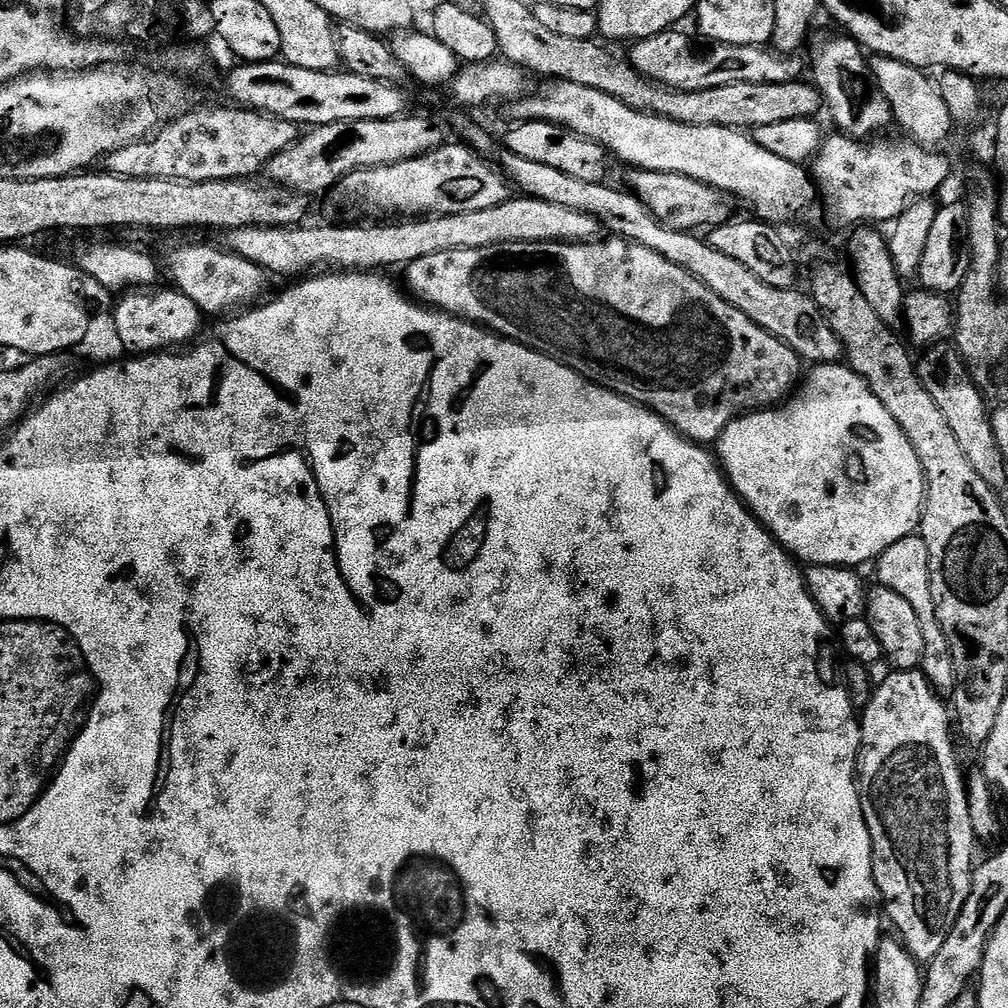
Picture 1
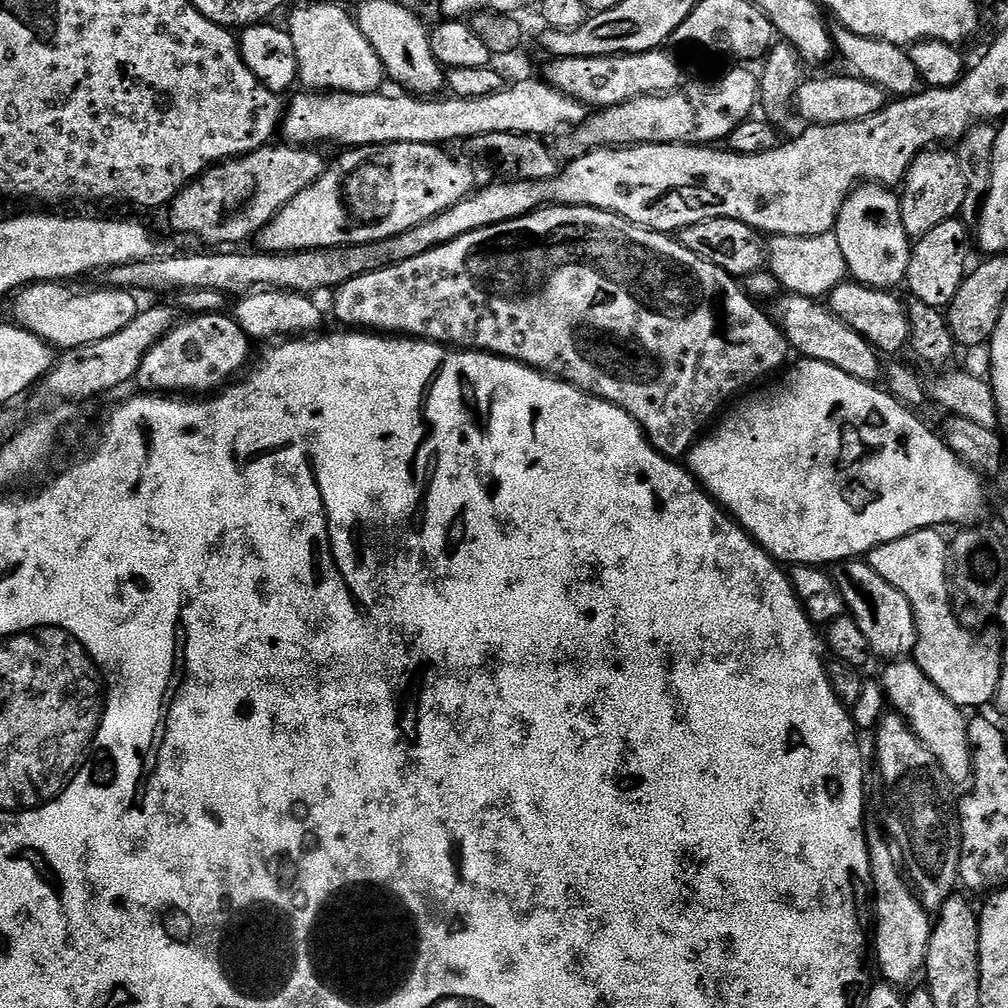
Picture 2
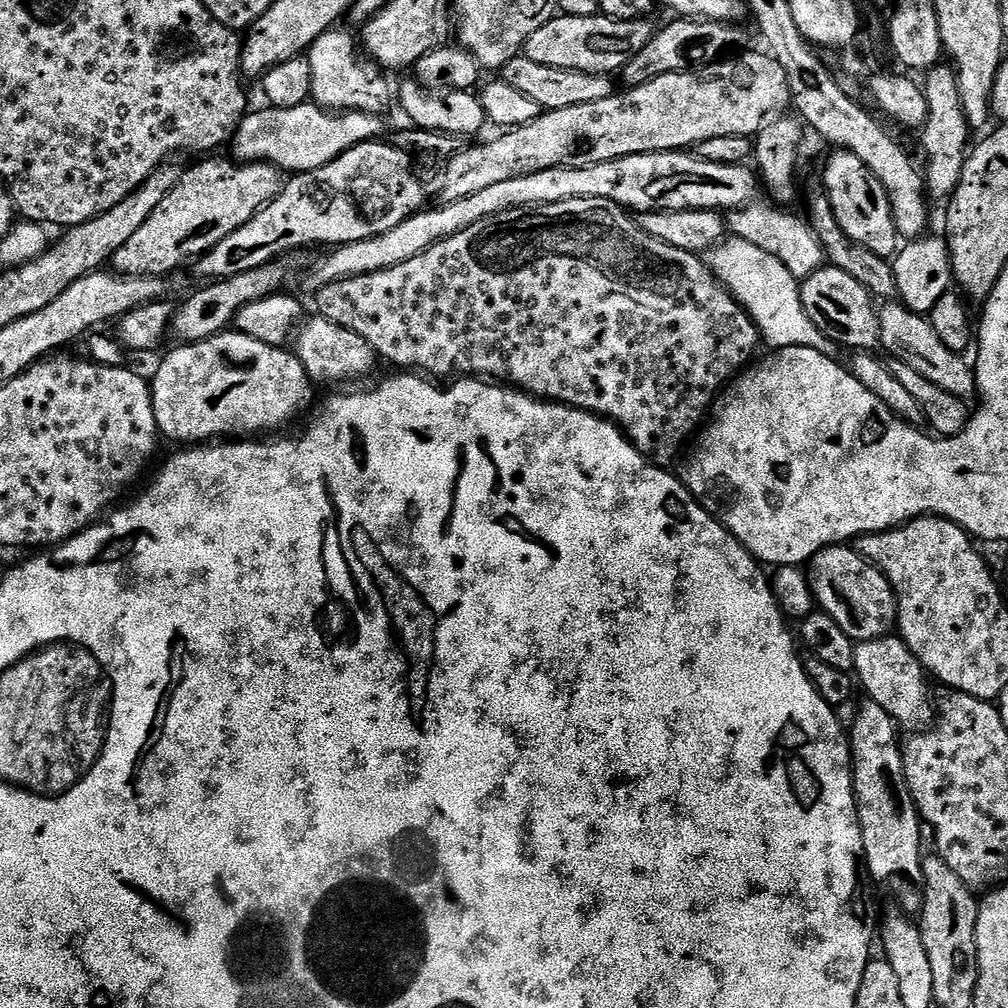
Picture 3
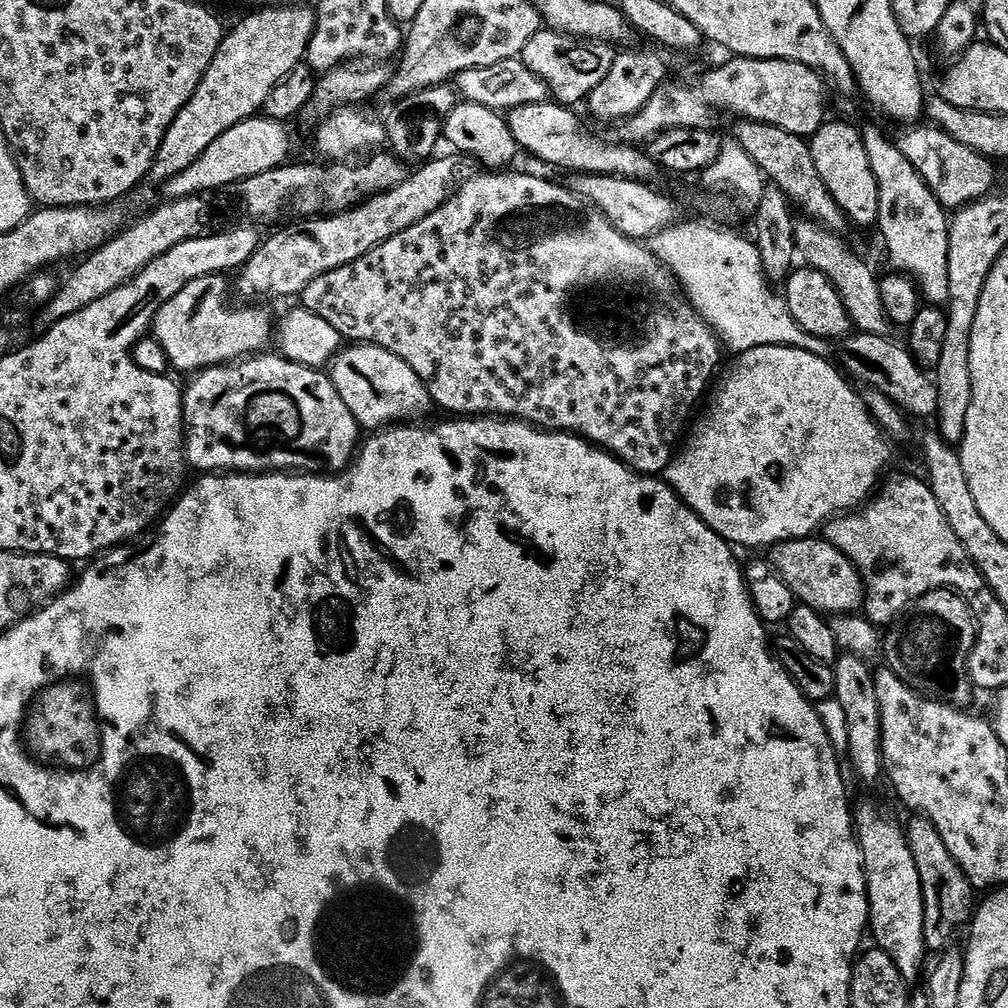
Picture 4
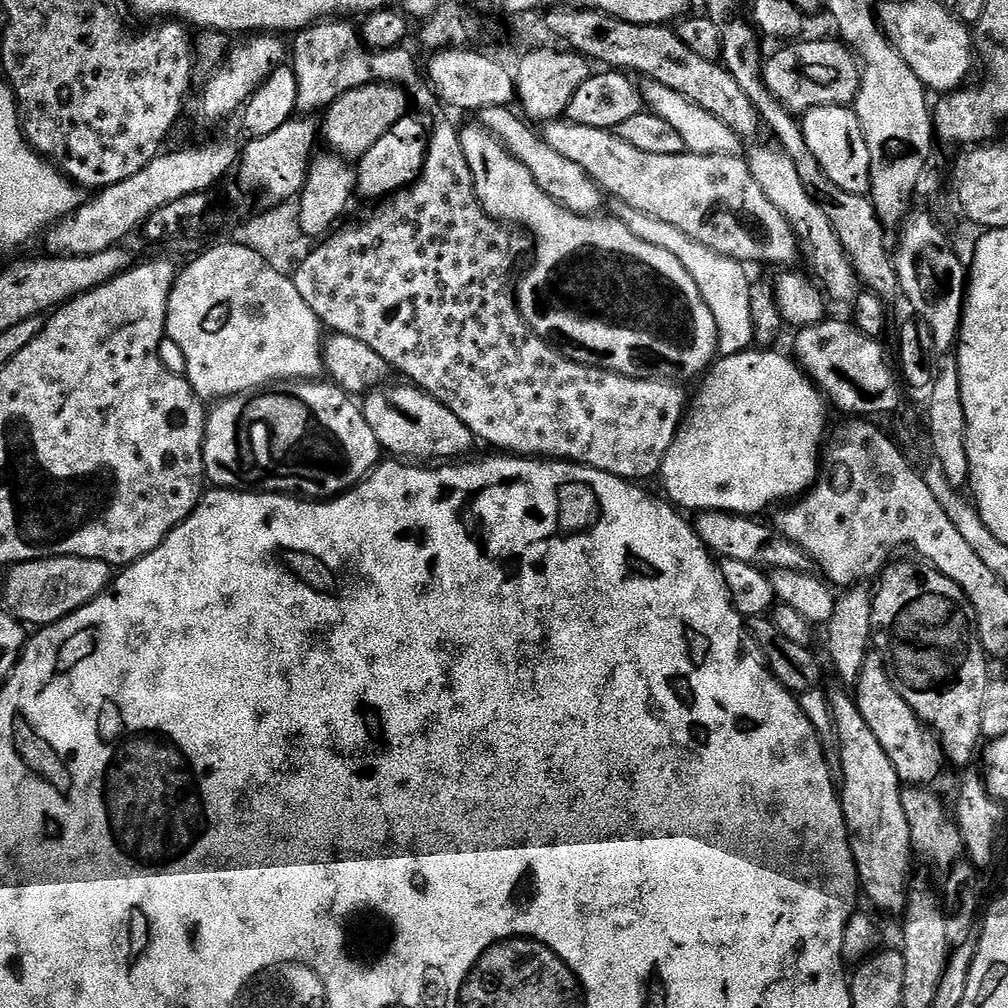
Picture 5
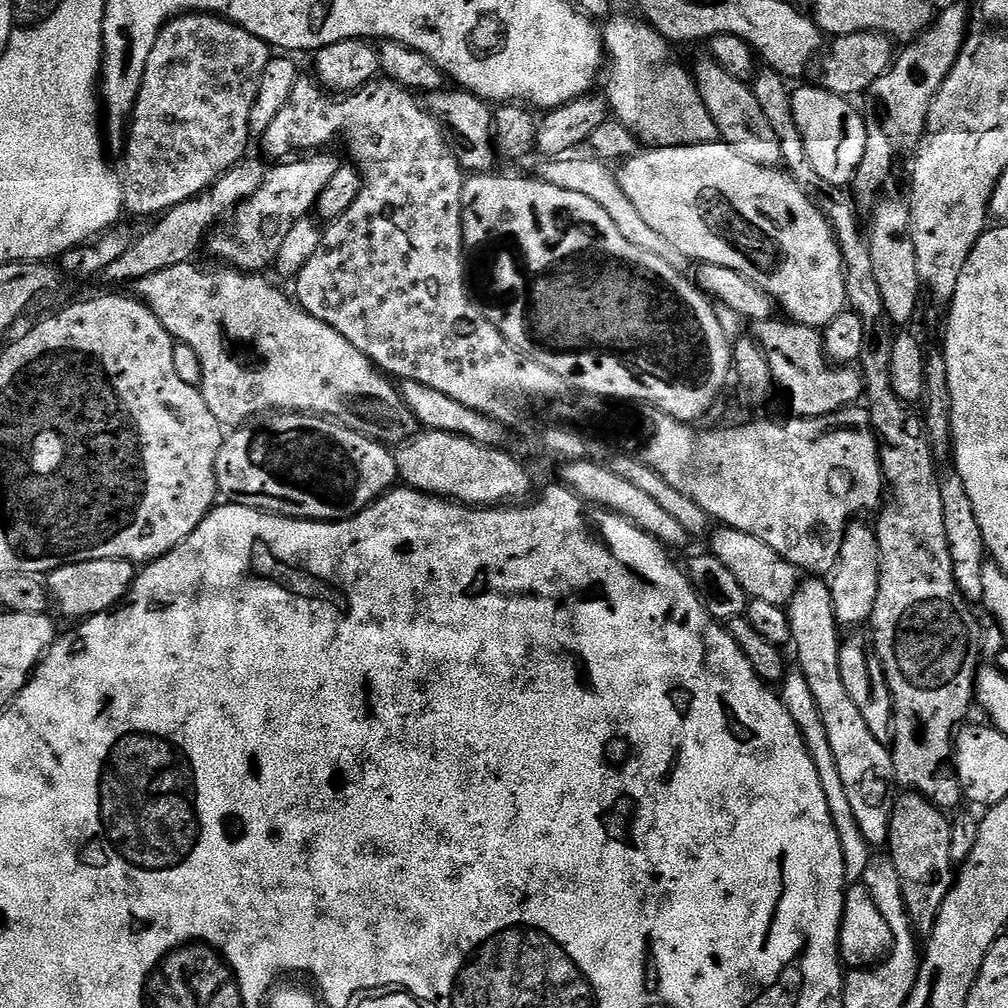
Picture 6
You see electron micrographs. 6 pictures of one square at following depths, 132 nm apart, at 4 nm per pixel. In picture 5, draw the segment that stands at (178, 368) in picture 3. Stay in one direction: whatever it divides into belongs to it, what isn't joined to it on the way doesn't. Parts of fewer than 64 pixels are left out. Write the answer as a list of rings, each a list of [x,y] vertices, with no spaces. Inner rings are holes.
[[[280,382],[267,390],[260,390],[249,395],[247,399],[244,396],[230,396],[226,400],[219,401],[213,407],[216,409],[213,412],[211,409],[207,413],[204,422],[204,474],[207,483],[216,488],[230,488],[234,492],[291,494],[297,498],[303,497],[303,499],[317,502],[331,500],[333,496],[341,496],[344,492],[358,487],[376,469],[377,464],[381,463],[382,449],[378,438],[374,438],[374,430],[370,430],[370,422],[366,422],[363,407],[357,401],[355,404],[352,401],[355,399],[349,393],[331,382],[316,383],[320,382]]]

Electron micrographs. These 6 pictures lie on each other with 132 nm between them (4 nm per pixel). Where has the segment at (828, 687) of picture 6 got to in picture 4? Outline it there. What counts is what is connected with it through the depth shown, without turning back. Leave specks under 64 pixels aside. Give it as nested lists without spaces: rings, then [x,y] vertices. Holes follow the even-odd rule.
[[[872,804],[857,807],[854,812],[854,827],[860,841],[860,853],[864,859],[864,873],[868,883],[868,927],[875,947],[894,959],[899,973],[905,981],[914,984],[923,975],[924,958],[928,956],[924,946],[924,899],[922,898],[922,882],[918,878],[918,866],[914,866],[914,854],[910,854],[908,834],[892,820],[884,820],[884,816]]]

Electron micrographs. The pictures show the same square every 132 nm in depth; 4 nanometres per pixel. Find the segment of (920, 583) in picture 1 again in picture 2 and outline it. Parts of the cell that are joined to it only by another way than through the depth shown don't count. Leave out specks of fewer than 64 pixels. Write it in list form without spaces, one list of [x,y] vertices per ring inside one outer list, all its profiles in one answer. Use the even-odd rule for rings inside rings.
[[[936,528],[911,532],[894,542],[879,544],[867,553],[866,559],[874,571],[882,574],[882,578],[912,604],[916,619],[916,665],[954,706],[970,710],[995,701],[996,691],[1000,689],[1000,671],[1006,666],[1004,644],[996,632],[984,632],[976,637],[970,629],[960,625],[952,609],[950,544],[940,532],[943,531]]]

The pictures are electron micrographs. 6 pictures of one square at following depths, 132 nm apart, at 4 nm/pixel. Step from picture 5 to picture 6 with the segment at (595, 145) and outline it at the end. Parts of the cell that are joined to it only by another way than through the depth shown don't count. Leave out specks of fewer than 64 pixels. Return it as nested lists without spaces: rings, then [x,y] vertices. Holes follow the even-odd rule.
[[[715,142],[682,145],[678,148],[644,150],[623,161],[621,168],[624,169],[619,169],[618,179],[626,198],[630,198],[630,202],[634,202],[634,210],[638,210],[638,214],[642,214],[646,226],[650,226],[650,230],[658,230],[658,234],[662,234],[662,238],[666,238],[666,242],[670,242],[676,247],[677,253],[689,252],[700,264],[717,264],[726,266],[730,270],[738,270],[738,274],[750,278],[750,282],[754,282],[766,294],[770,294],[776,301],[779,311],[793,324],[805,324],[811,328],[823,330],[848,308],[844,258],[838,238],[832,229],[832,223],[825,218],[824,211],[816,205],[816,201],[808,196],[808,192],[797,182],[796,177],[783,167],[750,162],[750,158],[742,158],[742,154],[738,154],[738,150],[734,150],[728,144]]]

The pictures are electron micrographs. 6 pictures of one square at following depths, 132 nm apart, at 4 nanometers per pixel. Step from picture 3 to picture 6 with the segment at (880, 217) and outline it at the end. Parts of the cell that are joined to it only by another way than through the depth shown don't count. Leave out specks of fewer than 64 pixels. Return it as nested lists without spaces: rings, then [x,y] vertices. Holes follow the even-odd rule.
[[[800,88],[792,92],[794,122],[802,134],[808,161],[812,169],[826,182],[844,188],[856,178],[856,171],[866,154],[868,121],[865,113],[855,108],[851,99],[839,96],[825,88]]]

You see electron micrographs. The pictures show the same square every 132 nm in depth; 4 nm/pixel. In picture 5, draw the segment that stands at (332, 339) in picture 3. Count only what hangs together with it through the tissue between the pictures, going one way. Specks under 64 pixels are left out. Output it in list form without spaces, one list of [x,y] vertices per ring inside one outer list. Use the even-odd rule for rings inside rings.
[[[399,383],[393,388],[381,386],[367,393],[362,400],[364,417],[366,422],[370,422],[370,430],[374,430],[374,438],[378,438],[381,449],[389,457],[403,458],[408,462],[452,462],[457,458],[467,457],[470,433],[468,427],[462,422],[462,418],[458,418],[458,414],[450,414],[450,410],[446,410],[442,402],[438,402],[415,384]]]

